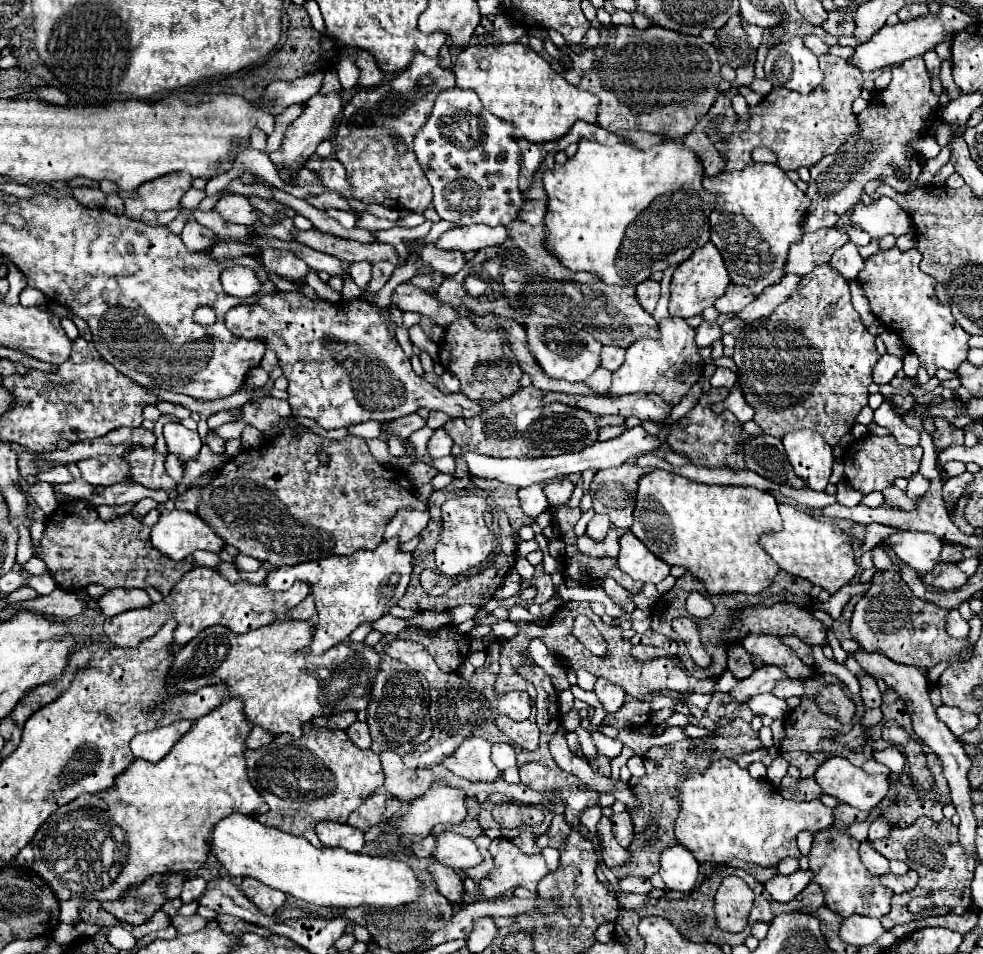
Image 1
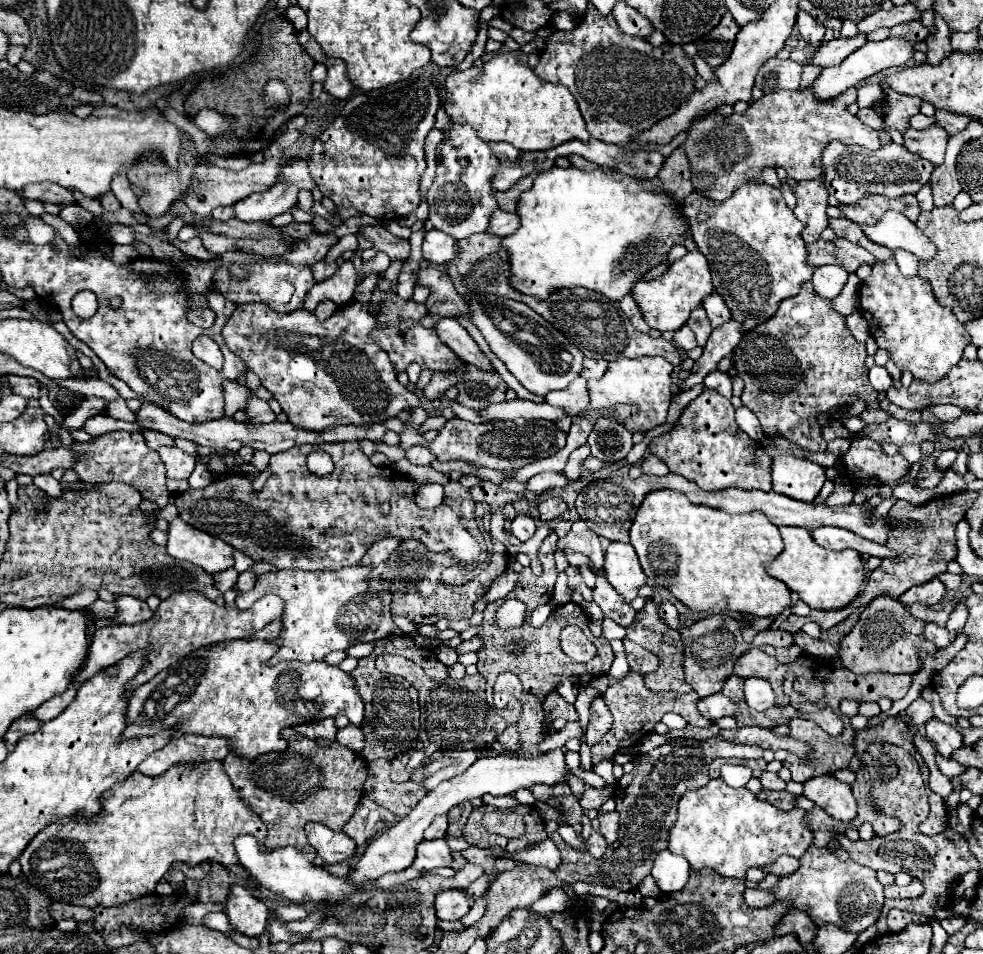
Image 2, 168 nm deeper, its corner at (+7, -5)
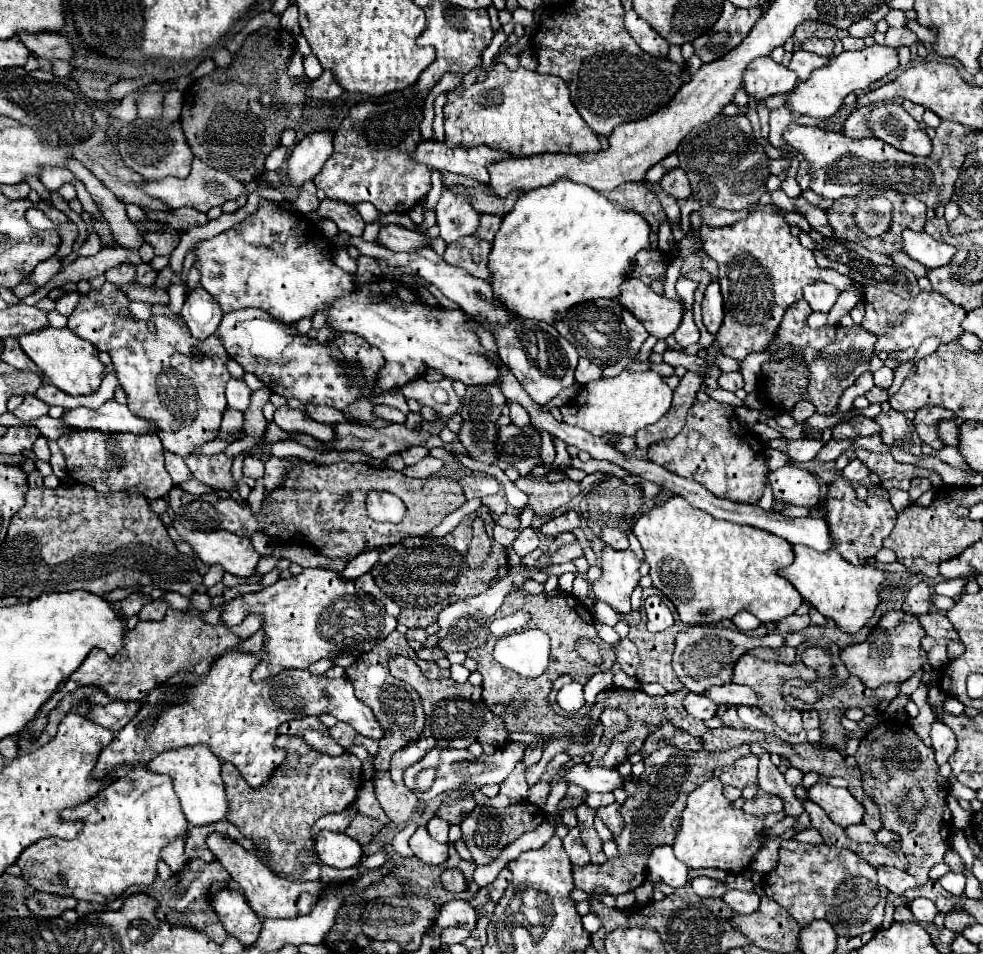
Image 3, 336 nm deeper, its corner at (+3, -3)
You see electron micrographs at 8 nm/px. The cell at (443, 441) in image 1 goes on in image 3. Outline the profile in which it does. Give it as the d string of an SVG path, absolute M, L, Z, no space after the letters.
M410 447L410 449L402 451L402 459L404 459L406 465L414 465L414 463L418 463L418 461L424 459L426 455L428 455L428 449L424 449L424 447Z

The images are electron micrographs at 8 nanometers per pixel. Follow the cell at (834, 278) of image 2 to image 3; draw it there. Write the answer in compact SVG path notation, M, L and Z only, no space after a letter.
M814 283L804 287L804 299L808 301L812 311L828 313L838 299L838 291L836 287L830 287L828 283Z

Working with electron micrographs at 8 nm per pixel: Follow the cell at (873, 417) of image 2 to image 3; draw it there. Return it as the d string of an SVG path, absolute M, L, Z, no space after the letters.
M854 417L848 423L842 423L832 429L834 439L854 439L854 437L868 437L880 431L880 425L874 423L874 419L868 417Z

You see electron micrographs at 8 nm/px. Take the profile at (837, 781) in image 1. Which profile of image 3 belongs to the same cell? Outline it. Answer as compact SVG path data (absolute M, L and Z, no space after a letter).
M816 783L808 789L808 799L818 803L824 813L840 827L858 825L864 815L864 807L852 797L848 789L838 789L828 783Z

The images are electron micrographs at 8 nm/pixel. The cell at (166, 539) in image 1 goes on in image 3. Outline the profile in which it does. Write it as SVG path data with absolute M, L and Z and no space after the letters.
M174 521L174 529L192 545L194 553L206 565L218 563L224 567L224 571L238 577L250 577L256 573L260 555L254 551L248 539L228 531L186 531L178 521Z

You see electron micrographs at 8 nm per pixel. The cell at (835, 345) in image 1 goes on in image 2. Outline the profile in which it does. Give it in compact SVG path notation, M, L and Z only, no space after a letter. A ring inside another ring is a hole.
M806 281L796 297L784 299L768 321L756 325L754 331L746 333L742 343L732 353L734 369L738 371L740 379L744 379L742 403L760 419L764 435L790 439L810 451L826 451L822 425L818 423L820 415L832 409L850 407L856 399L876 401L878 393L868 381L868 367L864 365L864 359L866 347L852 337L846 325L846 317L832 309L832 301L828 301L826 297L816 297L812 281ZM764 363L770 363L766 371L762 367Z

